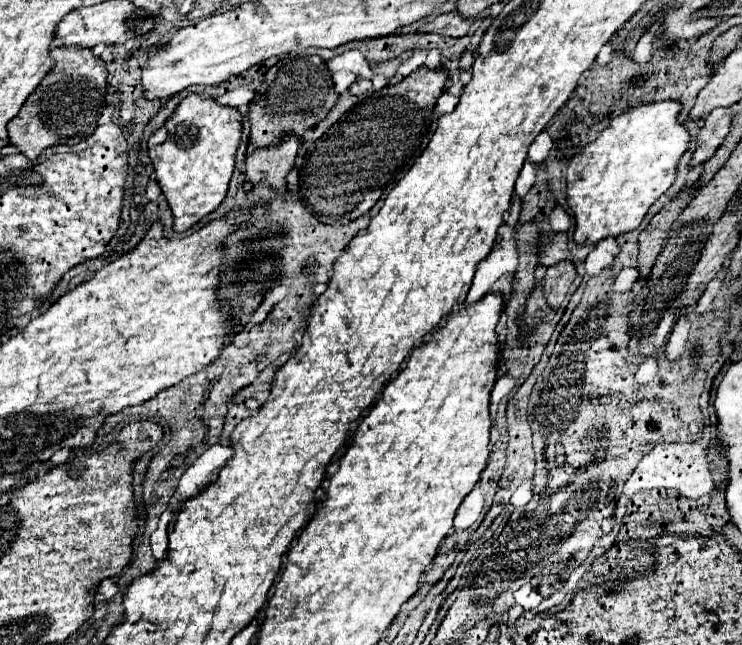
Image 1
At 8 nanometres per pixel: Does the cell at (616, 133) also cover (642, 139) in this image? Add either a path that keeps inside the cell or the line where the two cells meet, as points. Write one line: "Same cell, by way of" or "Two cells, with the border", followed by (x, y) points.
Same cell, by way of (639, 135)

